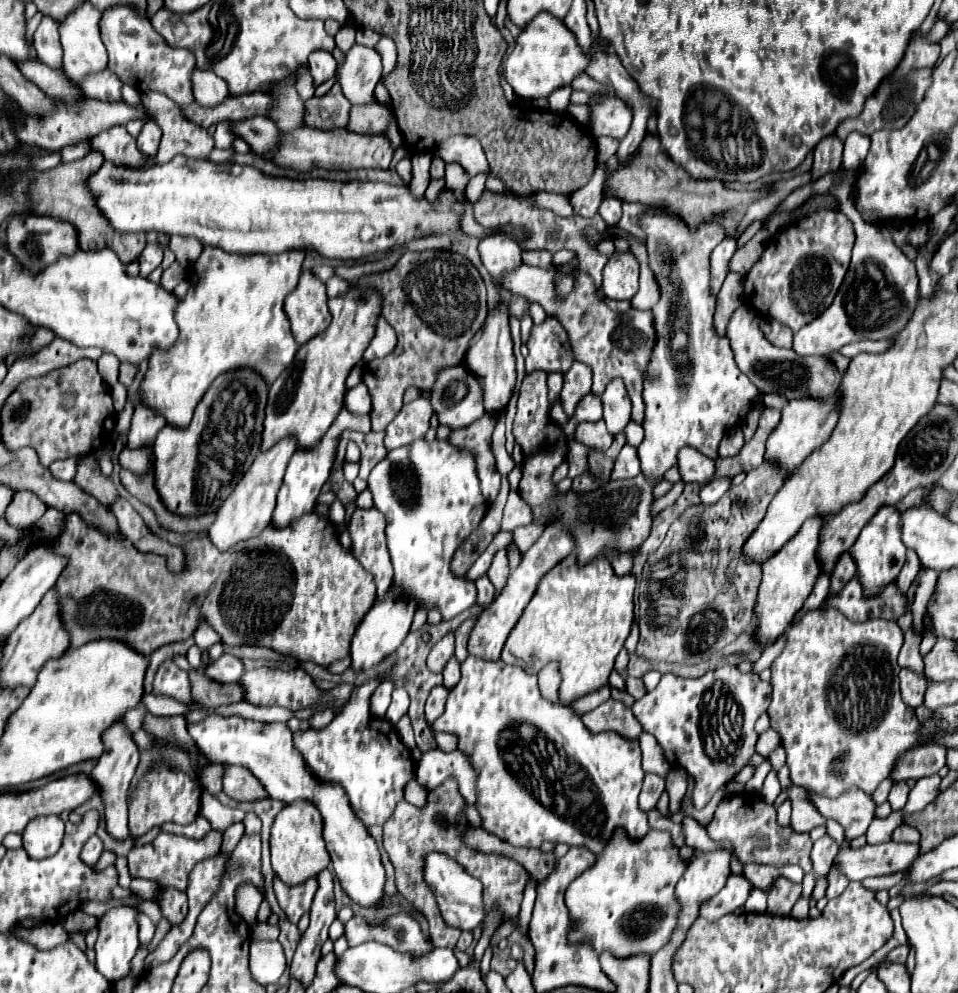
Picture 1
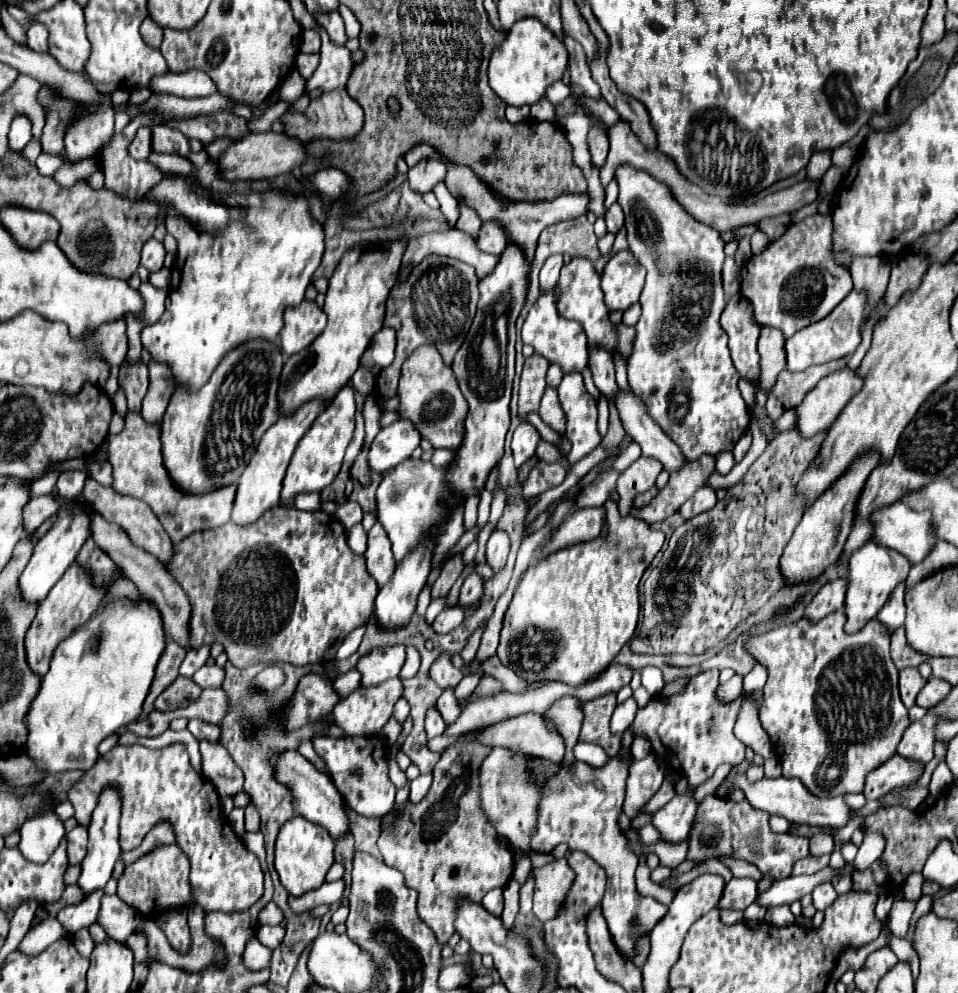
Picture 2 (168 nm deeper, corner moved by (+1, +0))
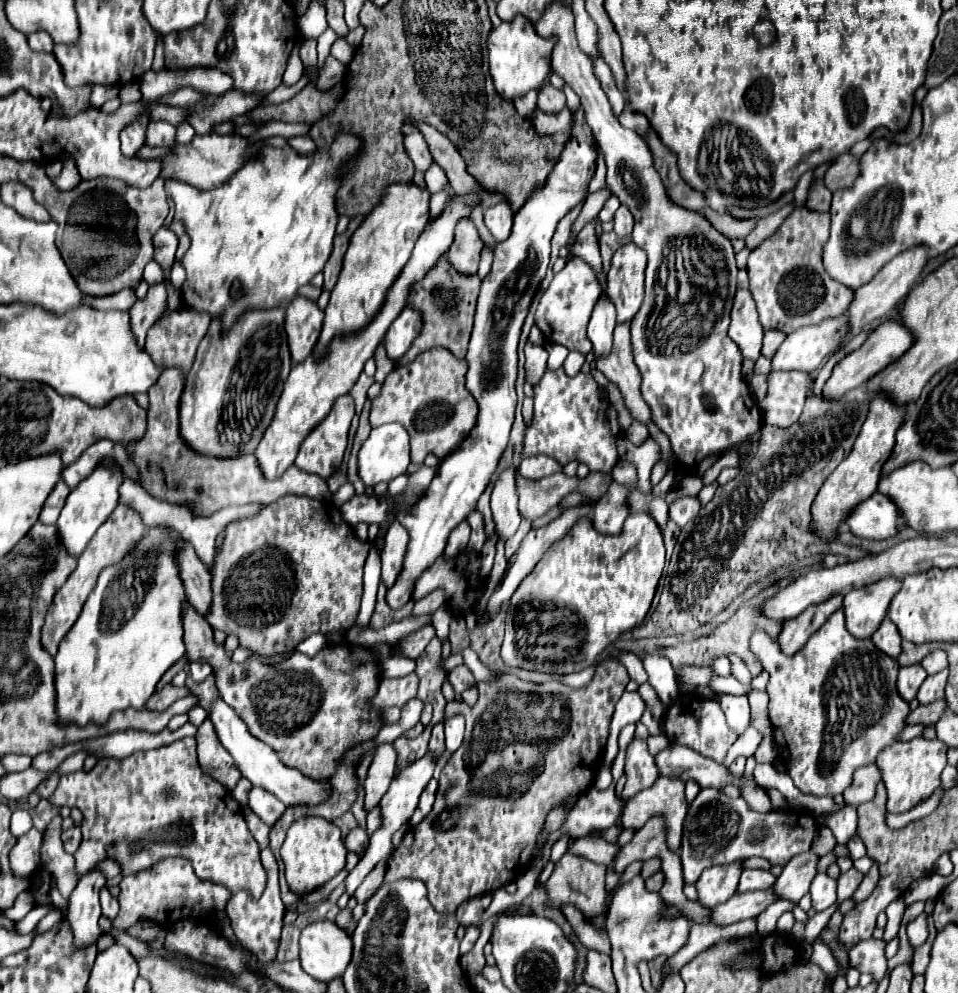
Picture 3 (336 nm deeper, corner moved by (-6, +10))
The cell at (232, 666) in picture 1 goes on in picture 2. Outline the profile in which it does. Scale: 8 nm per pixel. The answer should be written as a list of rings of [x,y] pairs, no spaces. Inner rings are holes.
[[[206,664],[192,676],[192,680],[200,688],[218,688],[224,680],[224,668],[216,666],[216,664]]]

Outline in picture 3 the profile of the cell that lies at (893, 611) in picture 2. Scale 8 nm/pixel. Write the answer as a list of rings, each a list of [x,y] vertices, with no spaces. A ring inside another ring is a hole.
[[[885,616],[885,620],[881,622],[881,628],[877,628],[877,632],[873,634],[873,642],[877,644],[877,648],[881,648],[881,652],[897,658],[901,652],[901,636],[897,636],[897,628],[893,628],[893,624],[889,624],[889,616]]]

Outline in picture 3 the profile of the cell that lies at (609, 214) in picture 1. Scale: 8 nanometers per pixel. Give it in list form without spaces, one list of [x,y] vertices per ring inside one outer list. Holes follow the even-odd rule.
[[[619,206],[619,210],[615,212],[615,232],[619,238],[625,238],[631,234],[633,230],[633,216],[625,206]]]

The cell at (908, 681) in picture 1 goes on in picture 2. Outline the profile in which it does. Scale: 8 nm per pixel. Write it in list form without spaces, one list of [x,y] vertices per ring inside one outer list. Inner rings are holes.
[[[906,668],[900,672],[900,696],[906,708],[914,706],[914,700],[918,696],[918,692],[924,688],[926,680],[920,676],[920,672],[916,668]]]

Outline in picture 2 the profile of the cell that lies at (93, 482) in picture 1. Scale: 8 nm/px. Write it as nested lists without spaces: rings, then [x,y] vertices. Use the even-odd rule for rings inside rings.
[[[92,478],[86,480],[86,486],[84,486],[84,492],[82,496],[94,506],[94,510],[98,510],[98,514],[102,514],[108,522],[112,524],[118,524],[126,534],[128,538],[132,540],[134,546],[150,552],[152,556],[156,556],[164,566],[170,564],[172,560],[172,554],[174,554],[174,546],[172,546],[172,540],[168,538],[168,534],[162,530],[162,524],[158,522],[158,518],[154,518],[154,512],[140,500],[134,500],[130,496],[120,496],[118,492],[114,492],[112,488],[106,488],[98,482],[94,482]]]

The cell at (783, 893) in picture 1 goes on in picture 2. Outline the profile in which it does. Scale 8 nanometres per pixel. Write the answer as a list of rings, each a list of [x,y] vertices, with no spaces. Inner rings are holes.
[[[778,906],[778,908],[766,912],[766,924],[778,926],[778,928],[780,926],[790,926],[790,924],[794,924],[794,916],[792,916],[788,906]]]

